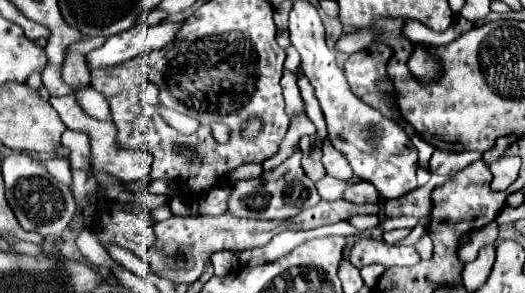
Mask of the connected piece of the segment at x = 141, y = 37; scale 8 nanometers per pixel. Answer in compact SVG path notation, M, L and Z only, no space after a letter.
M162 20L154 26L136 24L126 32L110 36L104 46L92 50L86 56L86 64L90 68L104 68L132 60L148 52L150 48L160 50L168 46L172 40L176 40L176 32L180 32L180 26L184 24L186 20Z

